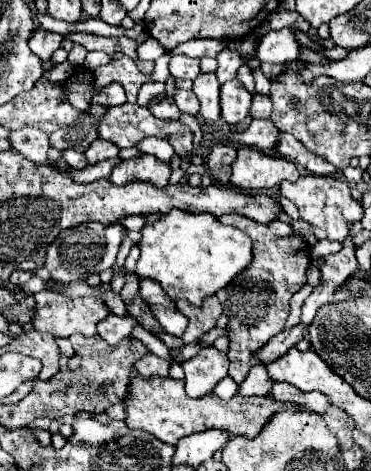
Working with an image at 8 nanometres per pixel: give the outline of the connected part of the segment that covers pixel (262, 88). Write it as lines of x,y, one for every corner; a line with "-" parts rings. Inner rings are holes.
253,68
253,76
255,76
255,90
257,90
259,94
265,94
265,96
267,96
267,94
269,94
269,86
271,86
271,80
263,76
261,68

